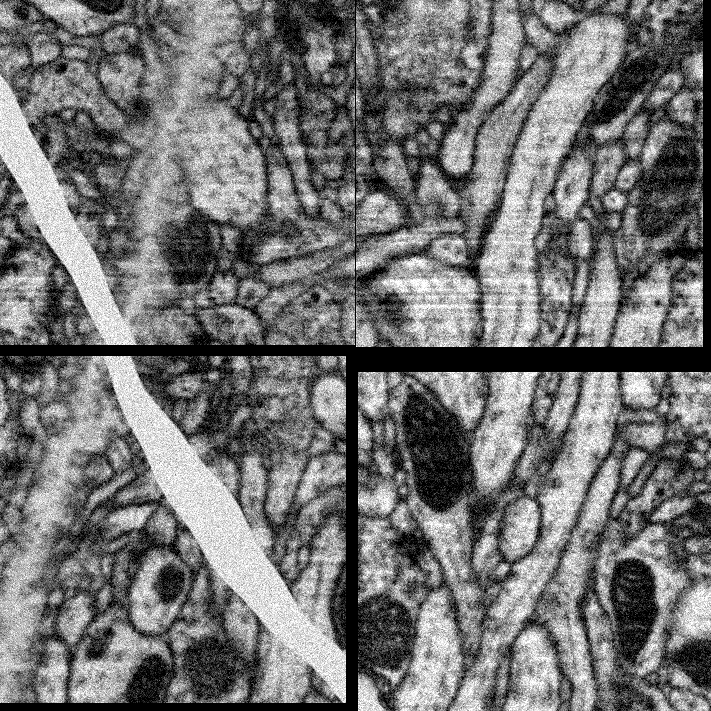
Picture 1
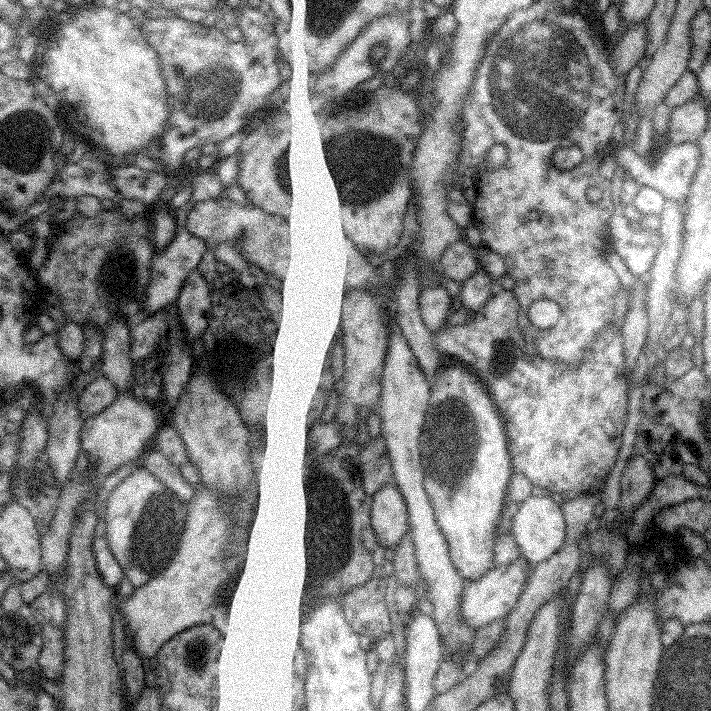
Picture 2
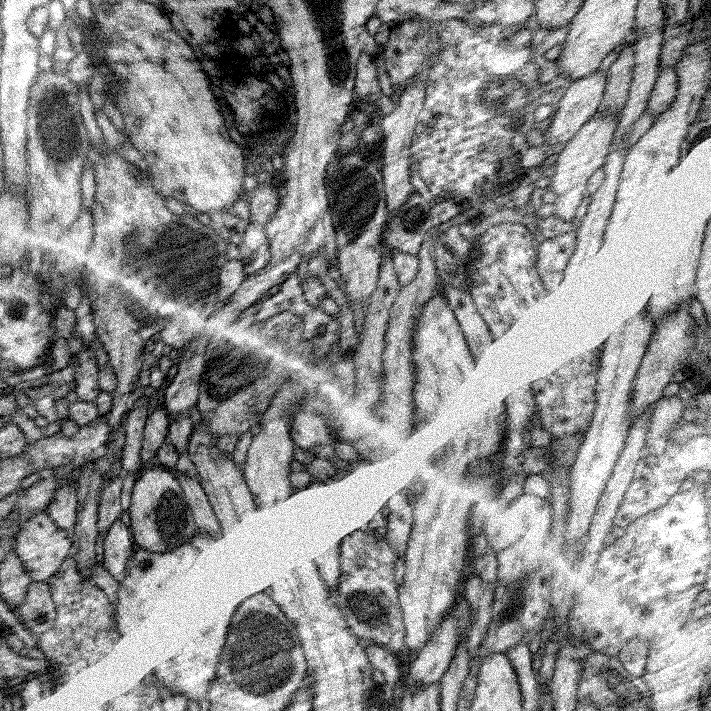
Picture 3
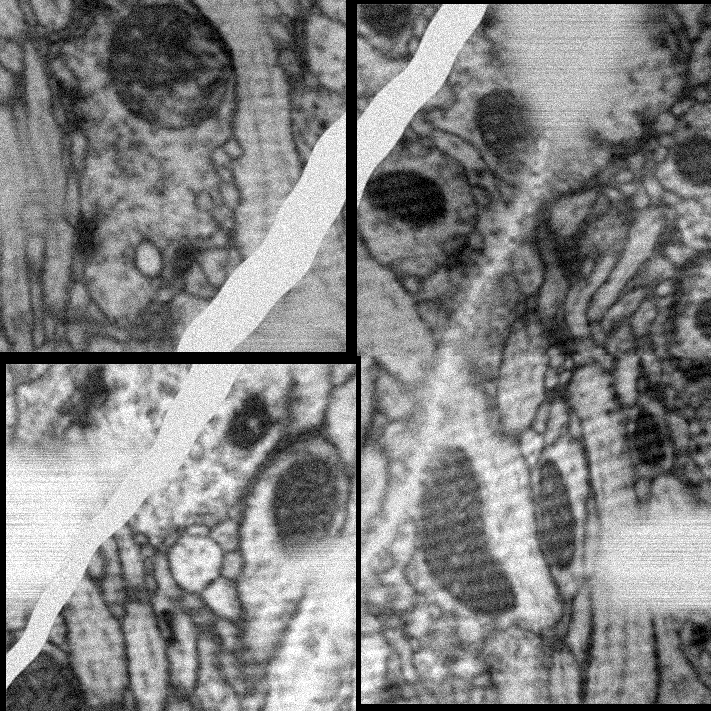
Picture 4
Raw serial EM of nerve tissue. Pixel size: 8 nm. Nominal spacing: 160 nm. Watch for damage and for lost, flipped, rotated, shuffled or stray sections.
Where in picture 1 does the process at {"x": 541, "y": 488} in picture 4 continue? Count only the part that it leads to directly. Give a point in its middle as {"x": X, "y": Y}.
{"x": 161, "y": 582}

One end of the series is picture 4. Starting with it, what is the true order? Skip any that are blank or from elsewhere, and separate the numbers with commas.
4, 2, 3, 1

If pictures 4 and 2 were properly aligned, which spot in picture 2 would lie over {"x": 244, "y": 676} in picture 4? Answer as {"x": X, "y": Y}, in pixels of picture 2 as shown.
{"x": 490, "y": 648}

